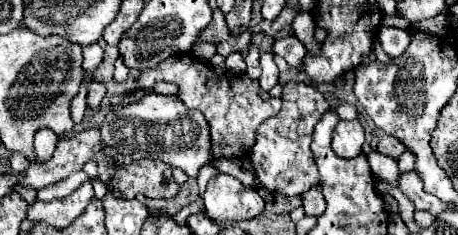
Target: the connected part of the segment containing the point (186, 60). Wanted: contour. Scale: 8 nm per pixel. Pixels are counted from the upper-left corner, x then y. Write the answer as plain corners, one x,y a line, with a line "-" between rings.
170,56
162,60
156,68
140,72
136,84
140,90
152,90
156,82
176,82
180,86
180,98
188,108
198,108
210,124
212,132
212,156
222,158
226,154
244,156
254,146
254,132
260,122
280,112
280,98
260,98
258,82
250,80
246,74
224,72
218,74
208,62
200,62
192,56

